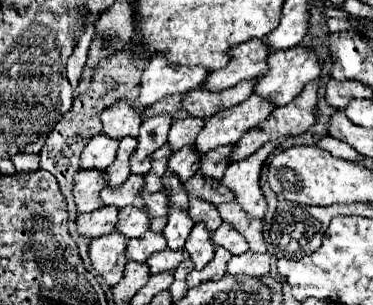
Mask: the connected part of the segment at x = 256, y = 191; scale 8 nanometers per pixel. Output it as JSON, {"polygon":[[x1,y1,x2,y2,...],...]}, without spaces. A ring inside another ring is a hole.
{"polygon":[[284,139,272,141,262,145,254,155,230,163,228,169,224,171,222,177,222,185,226,185,234,195,236,195,236,203,250,215,250,217,264,217,266,213,266,199,260,191,260,169,262,163,266,161,266,157,280,145,284,143]]}

